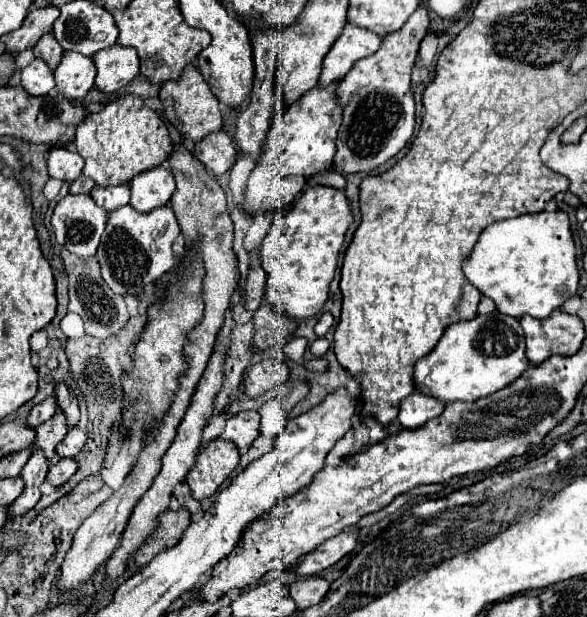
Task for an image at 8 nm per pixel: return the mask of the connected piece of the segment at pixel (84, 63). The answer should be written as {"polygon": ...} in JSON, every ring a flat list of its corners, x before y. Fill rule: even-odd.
{"polygon":[[64,51,60,65,54,69,54,77,56,77,56,87,68,99,80,101,94,87,96,67,90,57,74,51]]}

